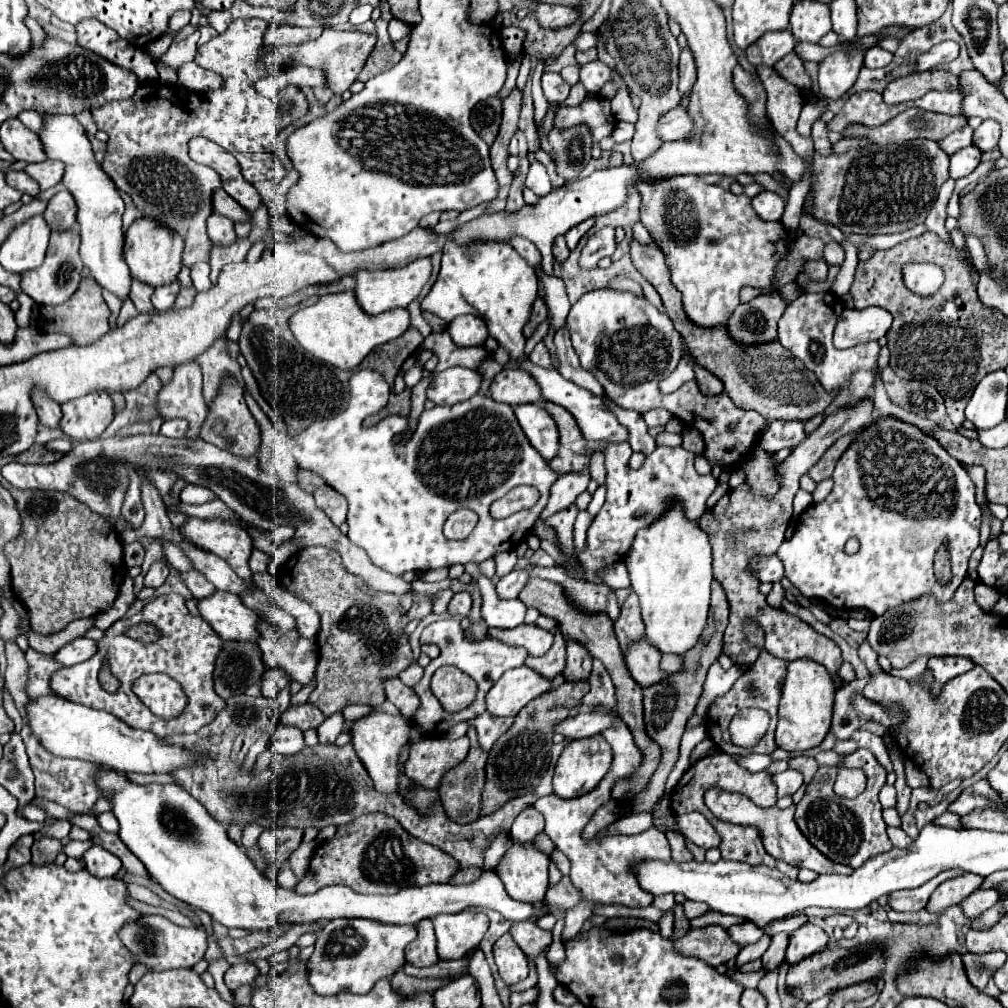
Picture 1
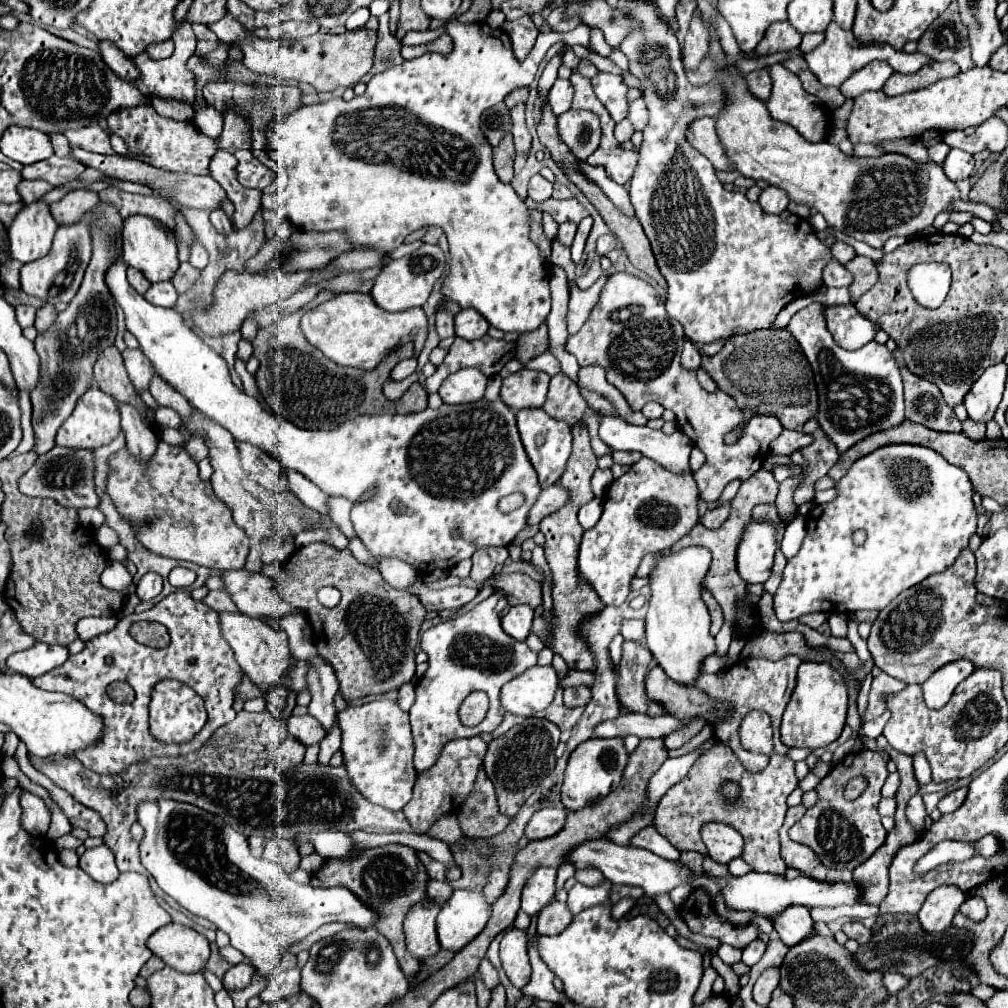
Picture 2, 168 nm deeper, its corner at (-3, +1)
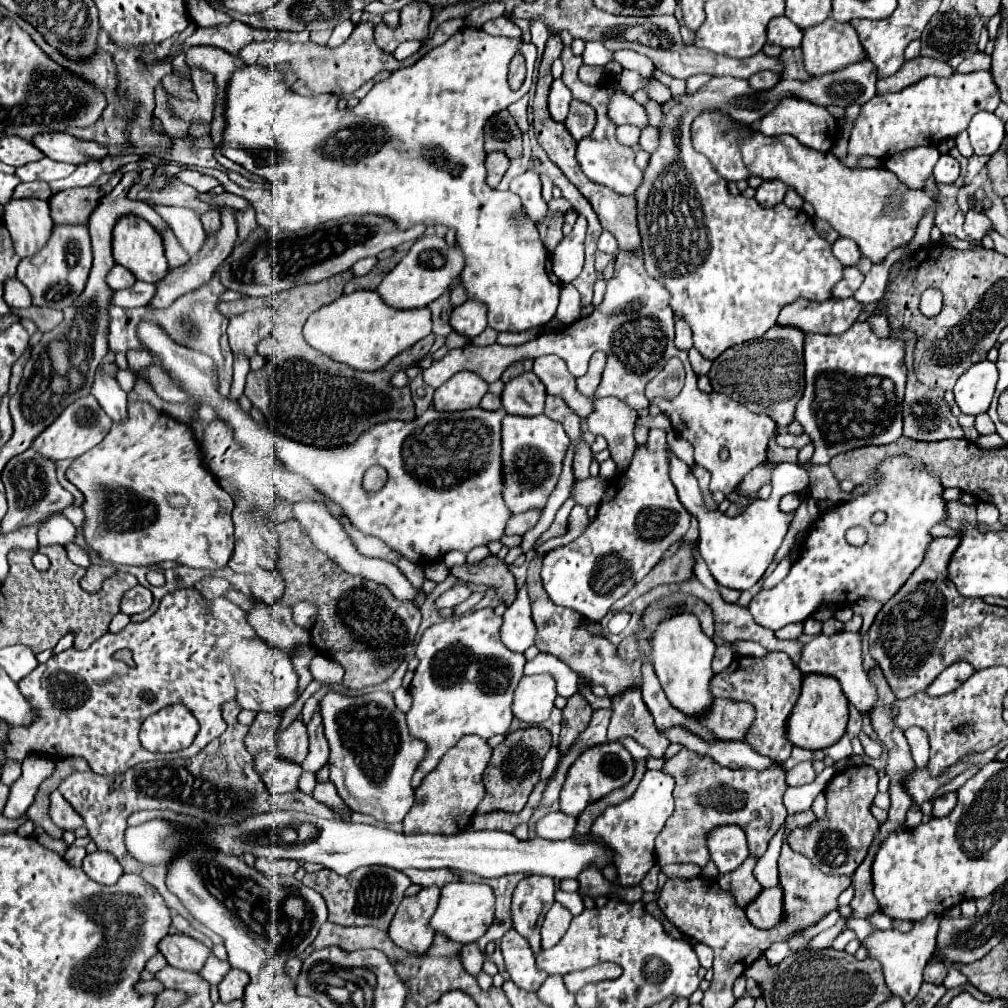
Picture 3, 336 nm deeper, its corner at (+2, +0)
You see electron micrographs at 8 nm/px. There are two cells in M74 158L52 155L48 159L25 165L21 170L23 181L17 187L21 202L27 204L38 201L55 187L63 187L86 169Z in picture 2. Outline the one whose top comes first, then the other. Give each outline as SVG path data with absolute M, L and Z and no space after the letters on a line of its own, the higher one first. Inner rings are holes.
M52 155L48 159L25 165L21 170L23 180L44 180L53 187L63 187L86 169L82 163L74 158Z
M23 180L19 183L17 191L20 194L21 202L27 204L41 200L48 191L54 188L44 180Z

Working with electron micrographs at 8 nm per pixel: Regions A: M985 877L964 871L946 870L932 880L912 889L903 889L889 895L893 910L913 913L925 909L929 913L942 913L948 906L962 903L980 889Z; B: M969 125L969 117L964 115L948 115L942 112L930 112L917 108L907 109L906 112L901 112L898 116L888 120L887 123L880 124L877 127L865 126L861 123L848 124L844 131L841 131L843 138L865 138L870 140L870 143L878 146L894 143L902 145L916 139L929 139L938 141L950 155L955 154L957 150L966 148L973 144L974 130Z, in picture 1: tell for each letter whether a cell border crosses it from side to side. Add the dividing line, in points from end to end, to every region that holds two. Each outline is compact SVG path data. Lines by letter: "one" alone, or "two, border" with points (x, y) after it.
A: two, border (964, 873), (945, 879), (932, 892), (926, 907)
B: two, border (967, 126), (964, 125), (956, 129), (939, 142)

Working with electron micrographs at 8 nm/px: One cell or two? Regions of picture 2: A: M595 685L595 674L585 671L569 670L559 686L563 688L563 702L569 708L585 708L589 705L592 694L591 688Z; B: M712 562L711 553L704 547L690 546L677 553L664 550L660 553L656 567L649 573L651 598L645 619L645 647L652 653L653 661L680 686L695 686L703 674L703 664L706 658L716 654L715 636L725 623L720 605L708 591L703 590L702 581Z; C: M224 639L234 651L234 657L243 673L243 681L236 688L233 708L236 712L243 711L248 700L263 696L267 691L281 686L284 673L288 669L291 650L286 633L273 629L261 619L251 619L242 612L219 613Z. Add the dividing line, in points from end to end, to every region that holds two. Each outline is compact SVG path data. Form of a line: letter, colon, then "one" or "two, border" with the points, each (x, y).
A: two, border (563, 688), (568, 685), (582, 685), (590, 688)
B: two, border (703, 590), (701, 600), (709, 614), (709, 631), (714, 636)
C: two, border (243, 676), (256, 685), (263, 693)

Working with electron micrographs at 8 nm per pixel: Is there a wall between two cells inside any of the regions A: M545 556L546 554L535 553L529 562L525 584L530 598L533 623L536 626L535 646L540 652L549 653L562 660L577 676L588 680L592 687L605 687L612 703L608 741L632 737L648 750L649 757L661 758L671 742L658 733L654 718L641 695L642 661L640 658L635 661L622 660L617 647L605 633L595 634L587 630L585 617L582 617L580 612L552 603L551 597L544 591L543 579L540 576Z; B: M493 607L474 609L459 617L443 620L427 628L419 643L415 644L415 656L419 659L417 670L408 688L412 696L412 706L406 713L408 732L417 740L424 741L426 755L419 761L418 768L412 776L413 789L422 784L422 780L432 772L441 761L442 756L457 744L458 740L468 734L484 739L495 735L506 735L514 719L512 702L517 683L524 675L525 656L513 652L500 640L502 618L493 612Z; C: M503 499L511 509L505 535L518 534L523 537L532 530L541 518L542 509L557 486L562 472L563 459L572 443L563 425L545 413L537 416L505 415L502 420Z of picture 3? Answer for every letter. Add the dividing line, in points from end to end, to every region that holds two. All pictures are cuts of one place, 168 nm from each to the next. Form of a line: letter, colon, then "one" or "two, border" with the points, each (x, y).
A: two, border (639, 687), (632, 686), (620, 694), (611, 697)
B: one
C: two, border (540, 510), (525, 510), (512, 515)

